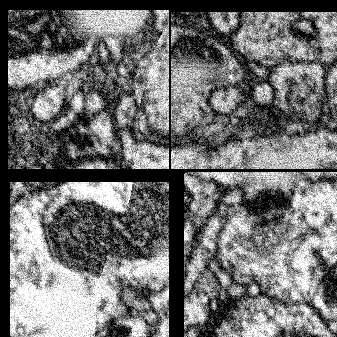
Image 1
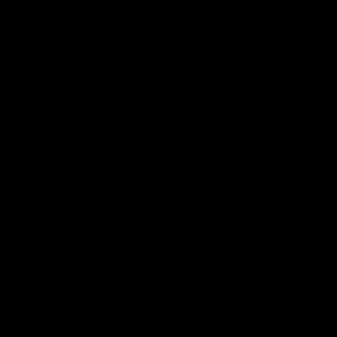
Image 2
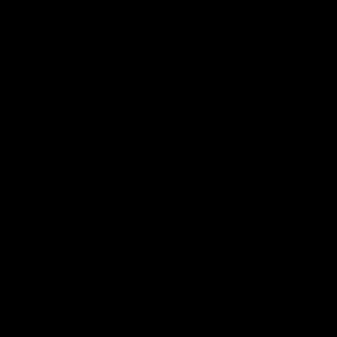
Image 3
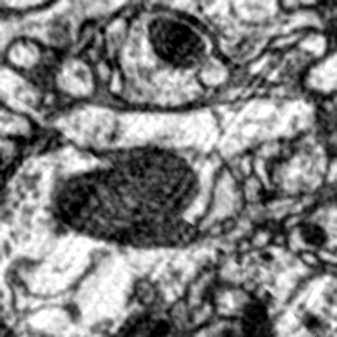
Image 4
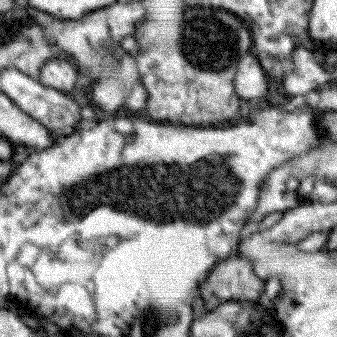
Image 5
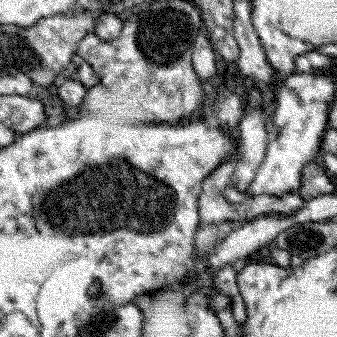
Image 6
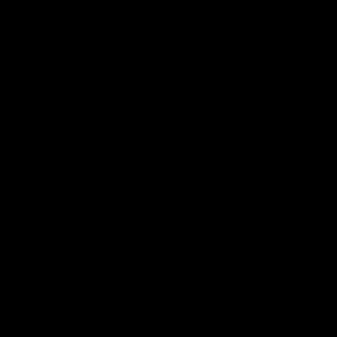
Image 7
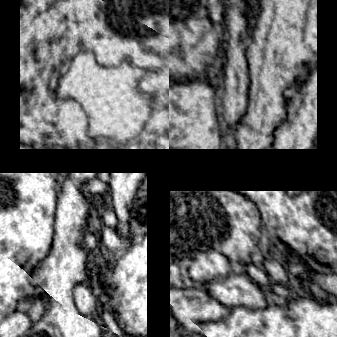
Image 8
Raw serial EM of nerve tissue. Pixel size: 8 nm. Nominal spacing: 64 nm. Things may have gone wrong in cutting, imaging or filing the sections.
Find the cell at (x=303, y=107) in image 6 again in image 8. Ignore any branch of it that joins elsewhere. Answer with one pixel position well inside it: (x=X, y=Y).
(x=294, y=140)

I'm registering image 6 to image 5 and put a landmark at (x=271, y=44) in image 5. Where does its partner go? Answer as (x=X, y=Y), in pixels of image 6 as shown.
(x=218, y=25)

